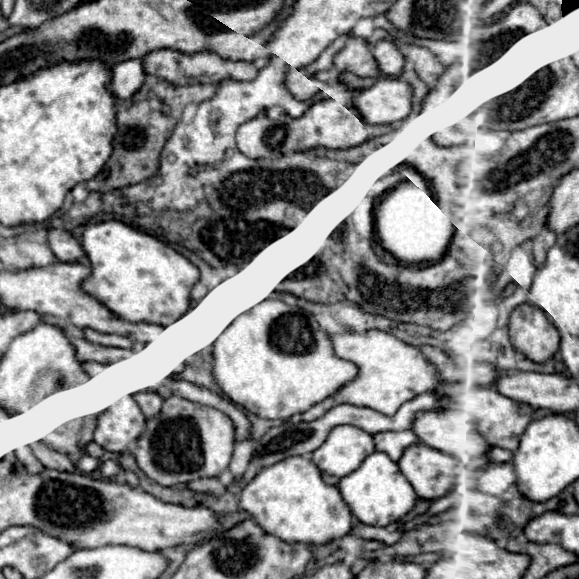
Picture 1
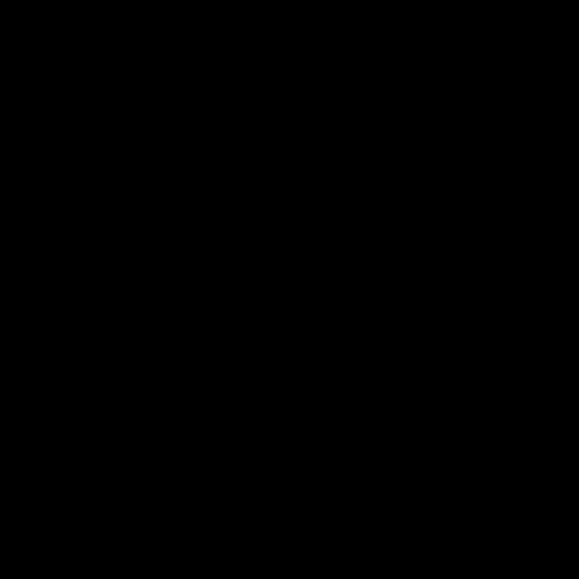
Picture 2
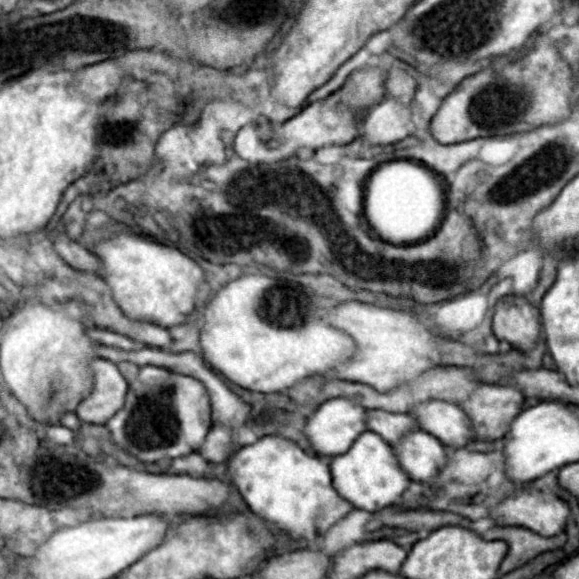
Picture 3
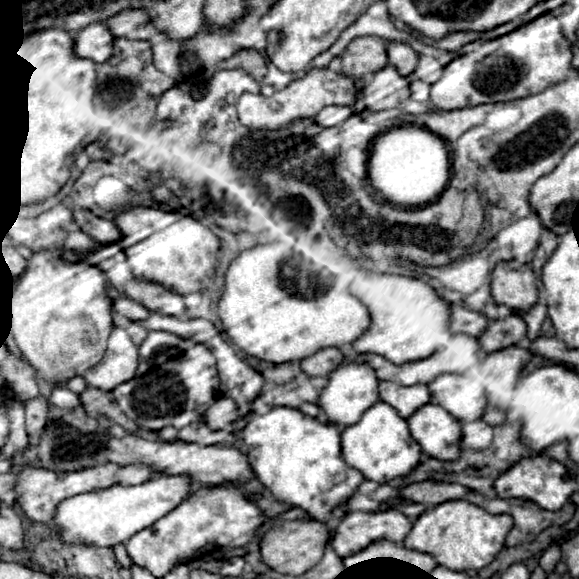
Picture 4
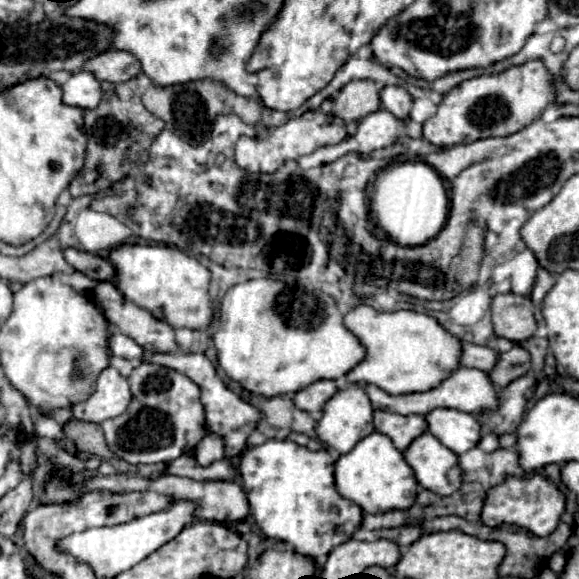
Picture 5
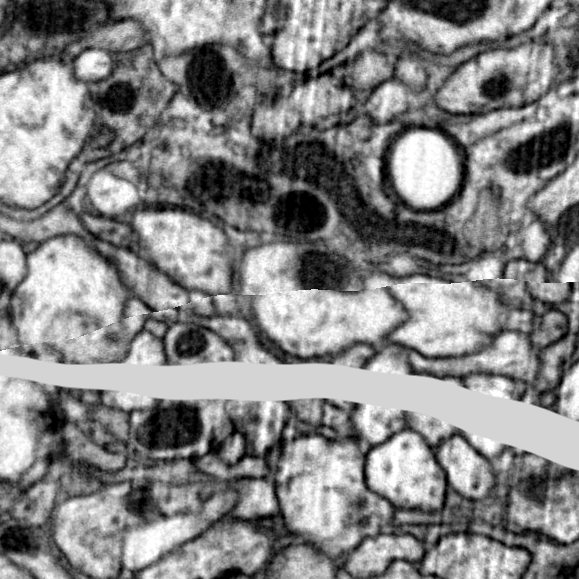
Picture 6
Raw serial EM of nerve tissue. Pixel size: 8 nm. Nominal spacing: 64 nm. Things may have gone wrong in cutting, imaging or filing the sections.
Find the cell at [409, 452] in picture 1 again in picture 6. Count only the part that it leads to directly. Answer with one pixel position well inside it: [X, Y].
[472, 477]

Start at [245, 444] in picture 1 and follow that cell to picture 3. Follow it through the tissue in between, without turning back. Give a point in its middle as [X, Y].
[218, 447]

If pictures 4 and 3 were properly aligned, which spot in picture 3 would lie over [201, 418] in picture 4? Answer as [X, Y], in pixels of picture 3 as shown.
[192, 451]

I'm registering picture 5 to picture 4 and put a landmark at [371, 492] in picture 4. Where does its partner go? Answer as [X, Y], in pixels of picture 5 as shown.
[364, 521]

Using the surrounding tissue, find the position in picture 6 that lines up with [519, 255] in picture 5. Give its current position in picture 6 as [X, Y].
[533, 223]

